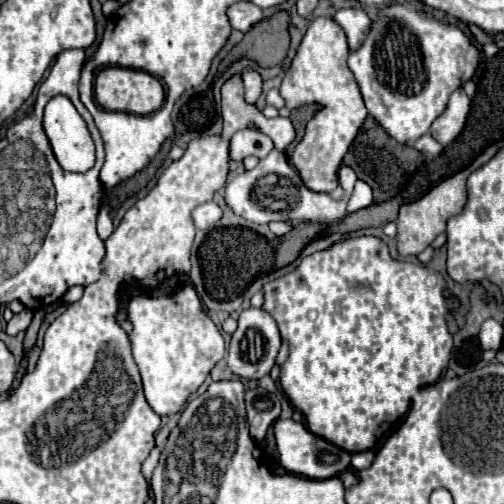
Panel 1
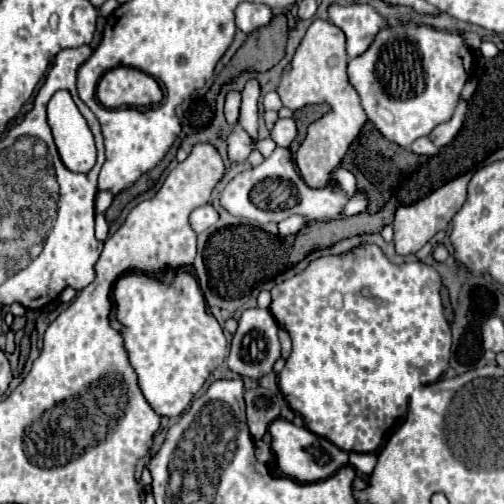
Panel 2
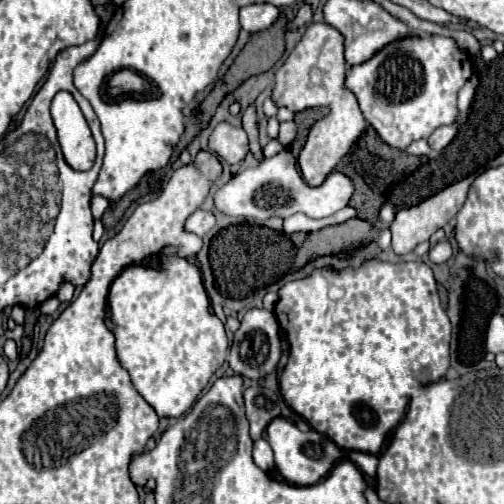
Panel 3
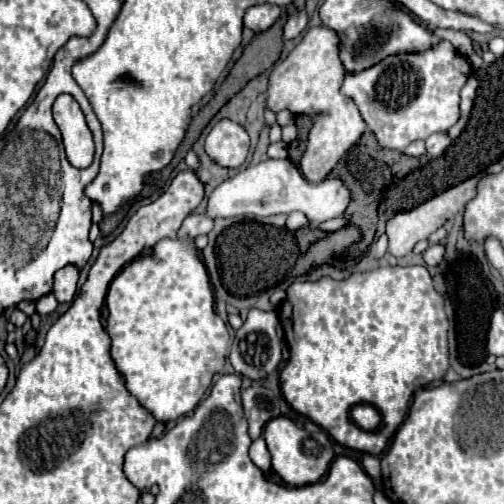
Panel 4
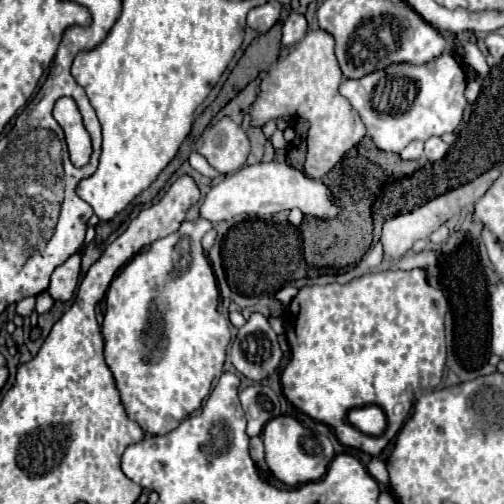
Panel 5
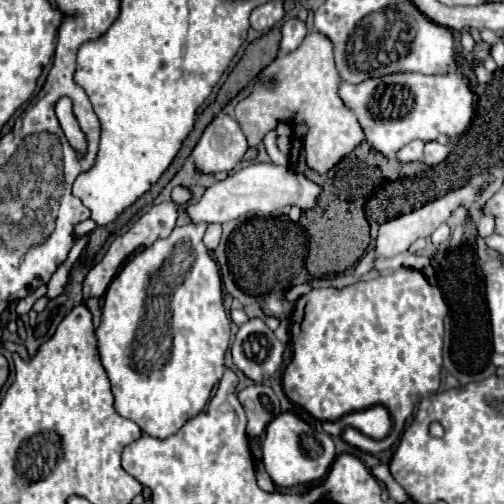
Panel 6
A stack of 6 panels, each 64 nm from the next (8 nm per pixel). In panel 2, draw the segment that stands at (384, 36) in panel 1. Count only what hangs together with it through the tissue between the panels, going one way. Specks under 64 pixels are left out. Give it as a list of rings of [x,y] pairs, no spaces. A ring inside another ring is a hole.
[[[408,20],[380,28],[370,48],[348,60],[348,78],[376,128],[388,140],[408,148],[414,140],[428,136],[436,124],[452,116],[452,108],[472,66],[474,56],[460,34]]]

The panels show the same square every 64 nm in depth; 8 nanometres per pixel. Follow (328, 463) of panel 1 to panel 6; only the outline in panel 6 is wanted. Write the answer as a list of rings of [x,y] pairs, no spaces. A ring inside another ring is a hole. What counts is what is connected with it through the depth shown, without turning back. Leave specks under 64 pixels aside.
[[[290,412],[276,416],[266,426],[266,432],[262,438],[262,452],[264,452],[262,462],[266,472],[270,474],[274,484],[282,488],[292,488],[296,484],[308,484],[308,482],[324,478],[330,464],[336,458],[332,438],[324,432],[312,430],[304,420],[300,420],[298,416]]]

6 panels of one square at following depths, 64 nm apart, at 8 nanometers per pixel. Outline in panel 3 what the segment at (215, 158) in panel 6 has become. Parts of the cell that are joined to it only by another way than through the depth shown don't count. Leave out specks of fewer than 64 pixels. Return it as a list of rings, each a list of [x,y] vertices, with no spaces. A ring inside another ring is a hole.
[[[222,122],[214,128],[210,136],[210,150],[228,164],[240,164],[248,154],[248,136],[244,128]]]

